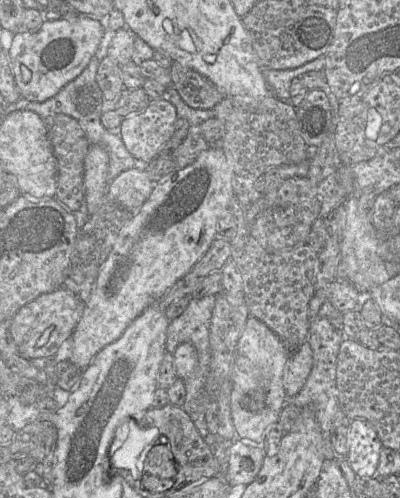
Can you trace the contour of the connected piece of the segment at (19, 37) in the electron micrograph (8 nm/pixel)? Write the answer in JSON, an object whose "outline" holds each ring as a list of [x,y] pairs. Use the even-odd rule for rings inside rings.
{"outline":[[[62,18],[60,20],[45,20],[40,28],[34,32],[15,33],[9,50],[9,58],[21,98],[29,101],[44,102],[54,97],[66,84],[78,77],[87,67],[100,45],[104,32],[105,27],[98,20],[90,18],[66,20]],[[22,65],[25,65],[31,71],[30,80],[24,80],[21,76]]]}

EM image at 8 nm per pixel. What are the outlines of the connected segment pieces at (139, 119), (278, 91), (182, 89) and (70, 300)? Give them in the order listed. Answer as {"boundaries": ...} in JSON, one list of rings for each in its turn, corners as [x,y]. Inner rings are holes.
{"boundaries":[[[[154,99],[141,111],[122,118],[119,136],[135,159],[149,163],[173,137],[177,119],[170,101]]],[[[319,57],[295,69],[263,69],[263,76],[271,94],[283,101],[289,102],[291,81],[296,77],[302,77],[305,73],[310,71],[322,72],[324,66],[324,57]]],[[[173,61],[169,67],[172,87],[194,109],[213,109],[226,97],[208,78],[192,68]]],[[[64,287],[53,292],[42,294],[35,300],[21,307],[10,321],[10,336],[20,352],[29,359],[53,359],[59,352],[61,346],[70,340],[75,327],[77,326],[85,303],[77,295]]]]}

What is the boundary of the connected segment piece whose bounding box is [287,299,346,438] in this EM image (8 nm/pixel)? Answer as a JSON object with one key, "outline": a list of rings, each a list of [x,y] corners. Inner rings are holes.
{"outline":[[[328,299],[322,303],[318,315],[310,320],[309,333],[307,341],[312,350],[312,368],[302,389],[287,402],[296,405],[299,408],[310,407],[316,417],[323,435],[329,438],[332,424],[339,407],[338,389],[336,384],[337,358],[340,345],[346,338],[342,330],[336,329],[328,320],[329,314],[337,311]]]}

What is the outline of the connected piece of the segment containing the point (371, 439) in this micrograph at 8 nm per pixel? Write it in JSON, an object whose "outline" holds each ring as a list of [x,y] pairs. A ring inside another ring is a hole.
{"outline":[[[364,418],[350,422],[347,435],[347,459],[359,477],[374,477],[379,463],[382,442],[374,426]]]}

